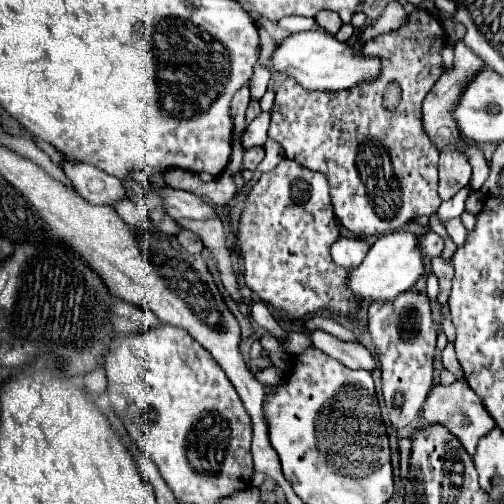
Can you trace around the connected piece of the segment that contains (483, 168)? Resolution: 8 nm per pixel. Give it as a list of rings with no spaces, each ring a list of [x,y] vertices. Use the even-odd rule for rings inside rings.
[[[467,148],[467,156],[469,156],[469,164],[472,166],[472,176],[469,181],[469,186],[472,191],[478,191],[483,186],[487,176],[489,176],[489,164],[485,162],[483,154],[477,148]]]

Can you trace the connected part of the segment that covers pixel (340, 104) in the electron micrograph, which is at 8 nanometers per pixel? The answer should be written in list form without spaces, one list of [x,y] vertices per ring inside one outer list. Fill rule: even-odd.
[[[415,10],[397,30],[379,34],[365,42],[365,54],[381,56],[383,62],[383,72],[375,82],[359,84],[355,88],[339,92],[309,92],[301,88],[297,80],[285,78],[277,88],[269,138],[277,140],[283,146],[287,158],[327,176],[339,222],[359,238],[401,230],[413,218],[431,216],[441,204],[441,198],[437,194],[439,150],[429,144],[425,130],[421,128],[421,104],[441,76],[441,48],[445,46],[445,36],[445,28],[435,14],[429,14],[427,10]],[[391,82],[401,88],[401,98],[399,104],[389,110],[383,106],[383,94]]]

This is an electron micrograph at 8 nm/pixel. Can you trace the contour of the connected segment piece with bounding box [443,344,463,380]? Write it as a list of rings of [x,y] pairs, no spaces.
[[[447,344],[445,350],[443,350],[443,368],[447,368],[449,372],[453,372],[457,376],[457,380],[463,380],[463,372],[461,372],[461,366],[455,358],[455,350],[453,350],[453,344]]]

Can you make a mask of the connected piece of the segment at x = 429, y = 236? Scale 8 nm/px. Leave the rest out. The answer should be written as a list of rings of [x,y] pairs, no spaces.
[[[429,230],[425,236],[419,238],[419,246],[421,246],[421,252],[425,254],[425,260],[431,262],[435,256],[439,256],[439,254],[443,252],[443,248],[445,248],[445,240],[443,240],[437,232]]]

